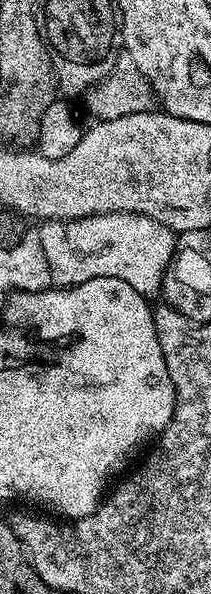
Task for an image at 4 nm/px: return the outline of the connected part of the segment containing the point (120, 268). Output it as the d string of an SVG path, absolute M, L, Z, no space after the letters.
M122 211L82 219L55 219L42 222L40 227L39 238L43 253L47 257L49 278L58 287L72 287L74 283L91 281L95 277L119 277L119 281L127 281L127 285L131 285L135 293L153 297L153 294L161 291L161 281L165 278L179 246L178 236L167 225L146 215Z

